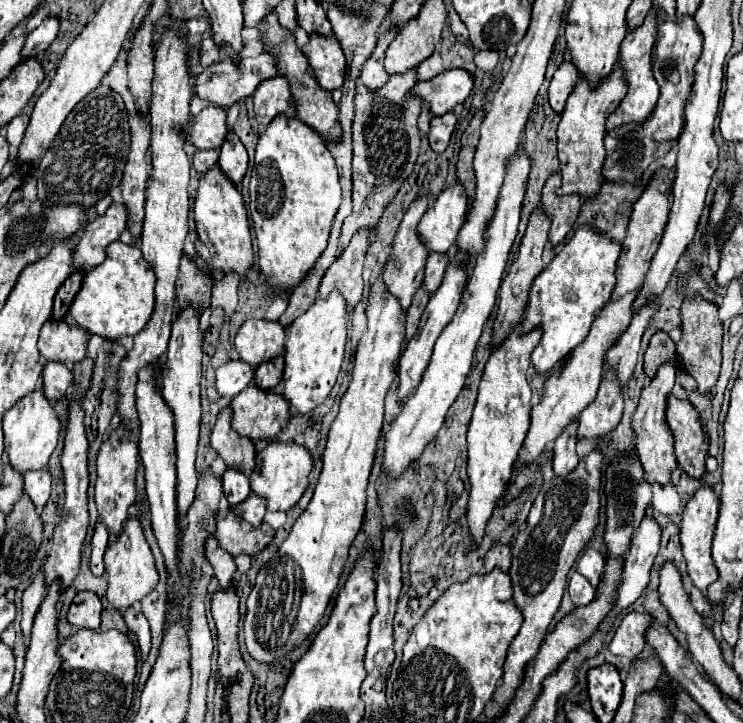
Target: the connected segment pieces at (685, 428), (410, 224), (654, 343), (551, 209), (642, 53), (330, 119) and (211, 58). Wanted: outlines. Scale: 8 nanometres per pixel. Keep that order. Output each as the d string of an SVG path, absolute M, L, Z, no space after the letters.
M668 396L666 422L676 440L678 466L694 478L702 478L706 472L704 458L708 454L708 438L702 430L700 416L690 400Z
M424 194L424 196L418 196L408 212L404 214L404 220L398 228L398 234L394 238L394 246L392 246L392 252L388 256L388 262L386 262L386 270L384 270L384 282L386 282L386 288L390 288L390 292L394 292L394 296L400 298L402 302L402 308L408 308L410 302L412 302L412 296L414 292L418 290L418 286L422 284L422 278L424 278L424 268L426 268L426 260L428 260L428 246L426 242L422 240L420 232L418 232L418 224L424 216L424 212L428 210L432 202L432 196L430 194Z
M656 332L644 354L644 372L648 378L654 378L660 364L676 358L676 346L666 332Z
M554 172L542 190L542 208L546 210L546 214L552 220L550 226L550 242L554 246L558 246L568 230L572 228L572 224L576 222L576 216L580 212L582 206L582 196L580 194L570 194L570 196L556 196L556 190L560 188L560 172Z
M652 8L644 20L642 26L628 30L622 48L620 48L620 56L618 62L624 66L626 70L626 80L628 80L628 94L624 96L624 100L620 102L620 106L608 116L608 130L620 124L628 124L628 122L642 122L646 120L646 116L654 110L656 100L658 100L658 82L654 78L652 72L652 52L654 52L654 44L656 44L656 16L658 16L658 8Z
M270 12L270 16L266 16L266 22L268 22L268 30L262 34L262 42L266 46L270 46L270 52L276 52L278 56L278 72L282 76L288 78L290 82L290 88L292 88L292 96L294 96L294 102L296 102L296 116L308 124L310 128L314 128L320 136L324 136L326 140L334 142L334 140L340 140L342 136L342 126L338 122L338 106L332 102L332 94L322 90L320 84L316 82L316 78L312 74L308 74L308 60L306 56L296 48L294 44L294 34L292 32L286 32L280 28L278 24L278 18L274 12Z
M204 36L202 44L200 44L200 66L208 68L210 64L214 64L218 60L220 60L220 56L218 56L218 44L212 38Z

